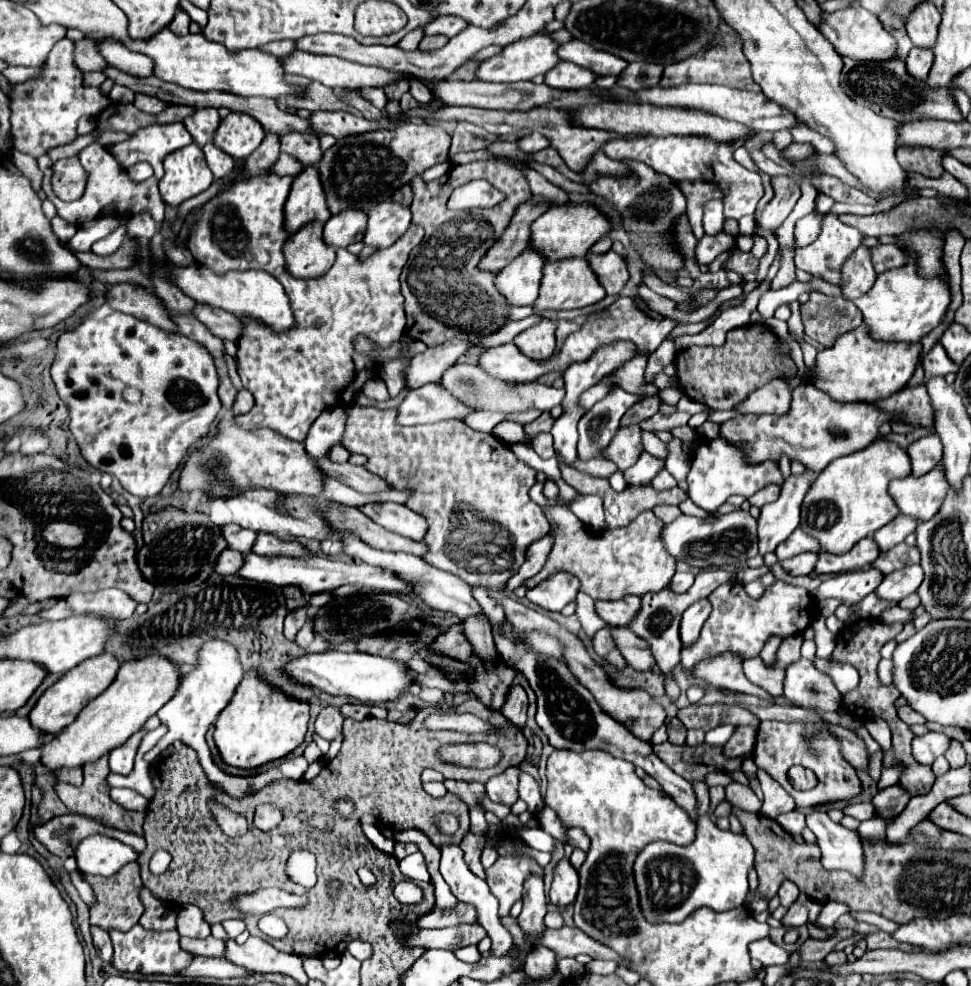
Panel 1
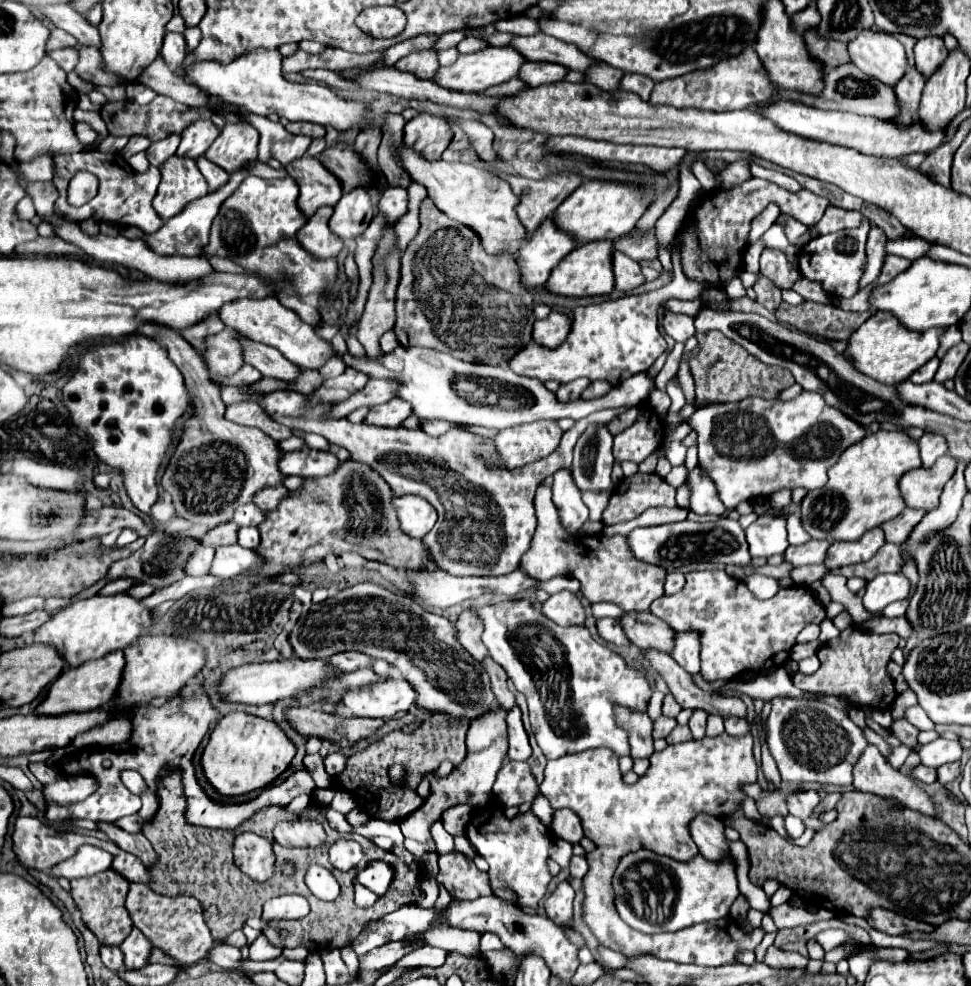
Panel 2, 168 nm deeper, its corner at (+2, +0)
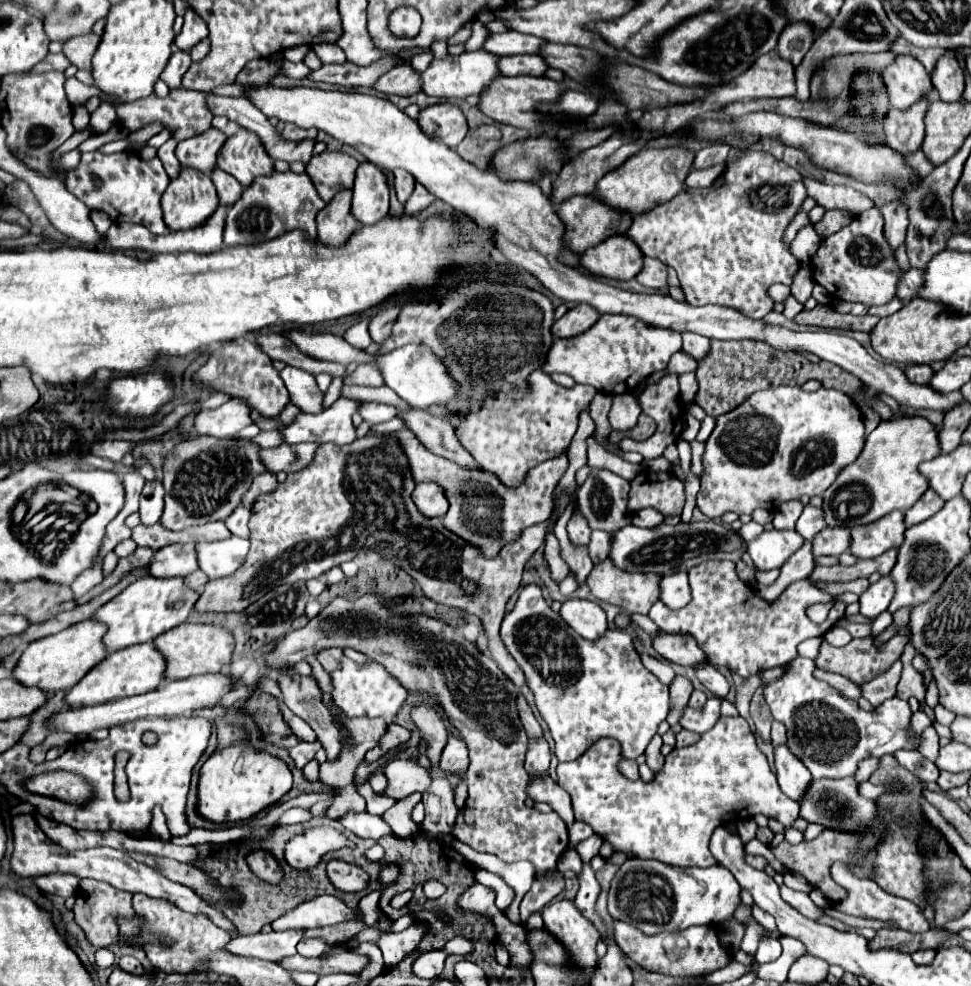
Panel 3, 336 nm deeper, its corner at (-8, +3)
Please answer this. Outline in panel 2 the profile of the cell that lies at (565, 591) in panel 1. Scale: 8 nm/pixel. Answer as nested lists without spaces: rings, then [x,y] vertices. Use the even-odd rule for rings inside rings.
[[[568,590],[552,594],[546,602],[542,602],[542,614],[562,626],[584,624],[586,618],[580,598]]]

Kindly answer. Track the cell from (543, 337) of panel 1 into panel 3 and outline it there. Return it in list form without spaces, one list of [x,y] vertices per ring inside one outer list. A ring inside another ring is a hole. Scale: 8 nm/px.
[[[578,305],[552,325],[552,333],[554,333],[554,337],[576,337],[576,335],[588,331],[598,321],[598,317],[600,317],[600,313],[594,307]]]

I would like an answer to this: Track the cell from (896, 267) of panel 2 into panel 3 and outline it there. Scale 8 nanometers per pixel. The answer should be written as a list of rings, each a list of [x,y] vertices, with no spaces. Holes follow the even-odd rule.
[[[910,269],[910,271],[906,271],[906,273],[902,275],[902,279],[900,279],[900,283],[898,283],[898,293],[896,293],[896,297],[898,297],[902,303],[908,303],[908,301],[912,301],[912,299],[918,295],[918,291],[922,289],[922,285],[924,285],[924,271]]]

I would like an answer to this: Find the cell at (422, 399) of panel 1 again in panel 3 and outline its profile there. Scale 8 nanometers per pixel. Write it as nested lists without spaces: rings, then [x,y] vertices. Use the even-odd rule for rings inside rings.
[[[362,401],[358,407],[358,413],[364,421],[372,423],[384,423],[390,421],[396,415],[396,409],[386,403],[376,403],[376,401]]]

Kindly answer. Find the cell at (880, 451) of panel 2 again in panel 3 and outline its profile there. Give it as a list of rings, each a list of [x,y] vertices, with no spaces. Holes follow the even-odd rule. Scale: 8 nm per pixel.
[[[912,415],[880,421],[878,427],[868,435],[860,457],[836,477],[828,491],[824,491],[824,517],[828,527],[864,525],[894,509],[904,511],[912,507],[930,487],[928,479],[918,471],[918,465],[938,455],[938,431],[926,417]],[[854,507],[860,507],[860,511],[852,511]]]

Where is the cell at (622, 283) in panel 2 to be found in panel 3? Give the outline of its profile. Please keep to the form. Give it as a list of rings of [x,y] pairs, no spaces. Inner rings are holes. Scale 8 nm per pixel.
[[[644,257],[644,267],[642,271],[636,275],[638,283],[642,283],[644,287],[652,287],[652,289],[662,289],[666,287],[666,277],[668,277],[668,271],[666,271],[666,265],[658,259],[650,259],[650,257]]]

